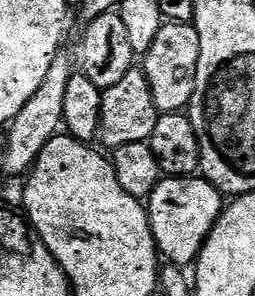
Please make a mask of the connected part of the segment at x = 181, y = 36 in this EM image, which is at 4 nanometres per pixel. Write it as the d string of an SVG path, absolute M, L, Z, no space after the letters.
M164 23L154 38L154 46L143 53L142 70L150 82L150 94L154 94L154 106L163 114L166 112L183 113L194 98L198 78L198 58L202 54L202 42L195 23Z

